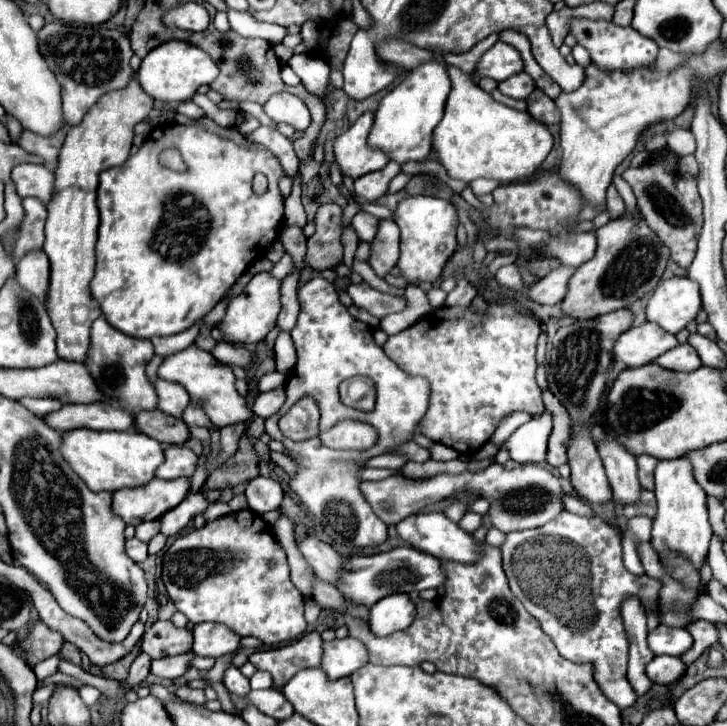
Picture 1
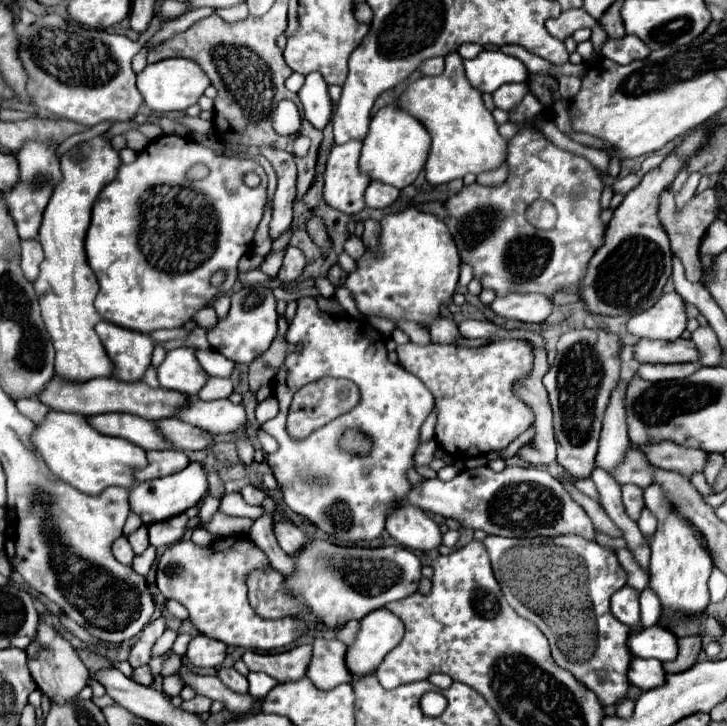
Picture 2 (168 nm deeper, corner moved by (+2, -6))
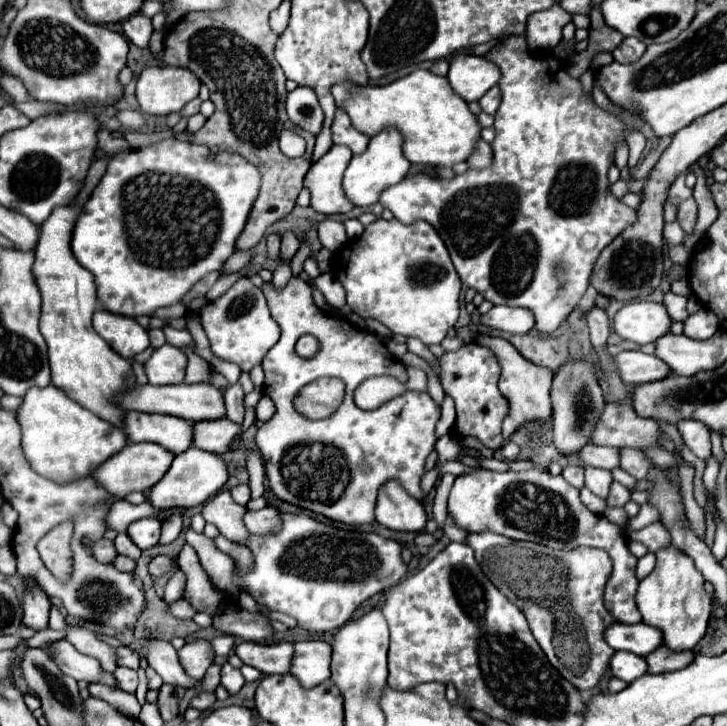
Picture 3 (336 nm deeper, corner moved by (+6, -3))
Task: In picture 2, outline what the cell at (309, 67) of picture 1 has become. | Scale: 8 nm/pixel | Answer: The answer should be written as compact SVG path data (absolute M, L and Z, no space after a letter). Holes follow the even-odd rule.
M308 74L304 86L298 92L298 98L302 102L304 118L322 130L332 118L332 100L328 94L328 84L322 80L322 74Z

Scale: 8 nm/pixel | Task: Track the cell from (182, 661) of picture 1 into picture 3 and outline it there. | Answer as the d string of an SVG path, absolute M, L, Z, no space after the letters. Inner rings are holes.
M118 667L118 669L114 671L114 677L116 677L120 689L124 689L124 691L128 691L128 693L134 693L134 691L136 691L136 685L138 685L138 675L136 675L136 671L126 669L126 667Z

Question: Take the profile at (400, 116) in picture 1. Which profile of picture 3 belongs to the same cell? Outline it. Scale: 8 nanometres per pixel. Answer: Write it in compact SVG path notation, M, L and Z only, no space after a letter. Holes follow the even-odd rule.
M384 129L382 133L378 133L378 137L370 139L368 149L364 153L360 153L358 157L352 157L348 169L344 171L342 189L352 205L370 207L378 203L378 197L384 189L402 181L408 169L410 169L410 161L402 157L402 135L396 129Z

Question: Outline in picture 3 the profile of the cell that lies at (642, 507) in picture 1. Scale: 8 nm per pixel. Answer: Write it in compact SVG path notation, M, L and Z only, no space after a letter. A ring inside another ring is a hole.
M614 481L610 485L610 493L608 493L608 499L606 499L608 507L624 507L628 501L630 501L630 491L624 485Z

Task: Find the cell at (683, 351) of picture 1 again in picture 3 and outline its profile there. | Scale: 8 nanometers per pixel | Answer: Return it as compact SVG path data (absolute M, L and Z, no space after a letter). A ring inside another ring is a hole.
M622 351L618 355L612 357L618 375L624 383L650 383L650 381L658 381L664 379L670 371L670 367L654 357L654 355L646 355L642 351Z

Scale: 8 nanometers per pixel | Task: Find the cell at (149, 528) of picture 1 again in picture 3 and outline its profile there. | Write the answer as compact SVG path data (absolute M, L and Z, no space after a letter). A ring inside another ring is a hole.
M120 533L116 539L114 539L114 547L118 551L118 555L126 555L130 559L138 559L140 557L140 549L130 541L130 537L126 533Z

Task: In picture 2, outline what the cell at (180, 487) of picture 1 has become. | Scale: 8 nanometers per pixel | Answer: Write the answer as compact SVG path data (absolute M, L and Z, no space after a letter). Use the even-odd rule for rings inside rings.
M190 462L182 472L176 472L176 476L166 476L166 478L136 484L130 490L128 502L130 502L130 510L138 514L142 522L148 526L148 524L162 522L162 520L168 520L172 516L186 512L190 506L196 506L206 492L208 492L208 480L206 480L206 472L202 464Z

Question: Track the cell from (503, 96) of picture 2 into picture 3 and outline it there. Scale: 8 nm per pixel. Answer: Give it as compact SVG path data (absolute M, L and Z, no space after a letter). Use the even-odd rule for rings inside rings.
M492 87L478 103L480 103L480 107L482 107L484 113L494 115L498 111L498 105L500 105L500 89L498 87Z

